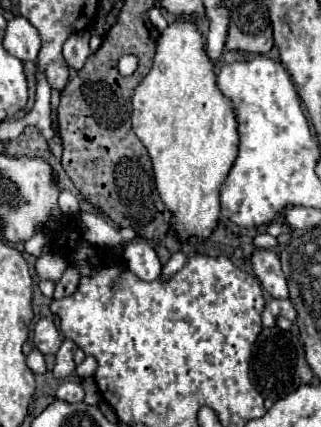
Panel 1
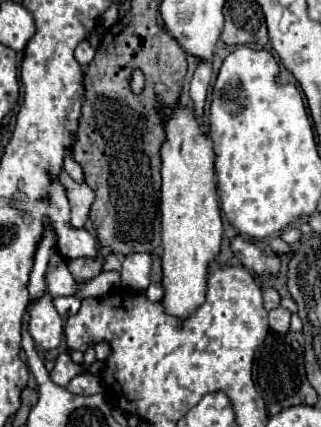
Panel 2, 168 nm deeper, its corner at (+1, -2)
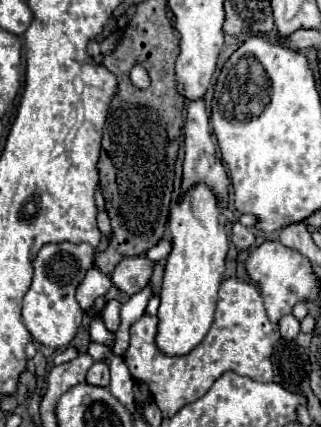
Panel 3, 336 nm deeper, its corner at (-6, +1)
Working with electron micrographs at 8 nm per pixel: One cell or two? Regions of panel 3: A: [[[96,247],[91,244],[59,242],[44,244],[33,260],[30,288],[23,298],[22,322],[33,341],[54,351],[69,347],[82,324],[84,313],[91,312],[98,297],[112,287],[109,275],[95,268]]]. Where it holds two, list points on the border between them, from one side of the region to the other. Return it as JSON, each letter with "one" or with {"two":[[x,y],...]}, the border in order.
{"A":{"two":[[94,267],[87,271],[77,285],[74,294],[75,300],[84,312]]}}

